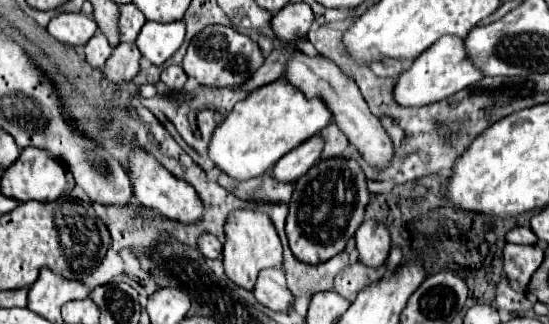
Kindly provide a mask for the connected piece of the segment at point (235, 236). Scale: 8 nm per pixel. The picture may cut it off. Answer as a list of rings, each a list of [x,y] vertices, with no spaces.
[[[239,208],[227,216],[225,226],[225,244],[223,244],[223,266],[225,274],[231,282],[253,290],[257,274],[263,268],[281,268],[283,264],[283,250],[281,240],[275,232],[275,224],[271,224],[271,218],[263,212],[255,212],[251,208]]]

